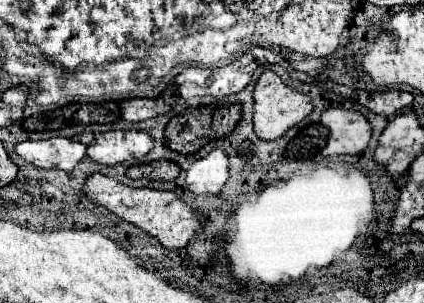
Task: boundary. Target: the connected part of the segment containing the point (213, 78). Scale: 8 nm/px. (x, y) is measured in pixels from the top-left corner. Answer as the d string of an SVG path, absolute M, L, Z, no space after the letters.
M255 47L242 55L236 62L232 64L226 64L226 66L220 66L220 68L184 68L176 80L174 80L174 86L178 90L178 94L188 100L188 98L194 98L194 96L214 96L214 98L224 98L224 96L230 96L230 94L236 94L240 92L252 78L252 74L256 72L256 68L264 64L273 63L274 54L271 50Z

